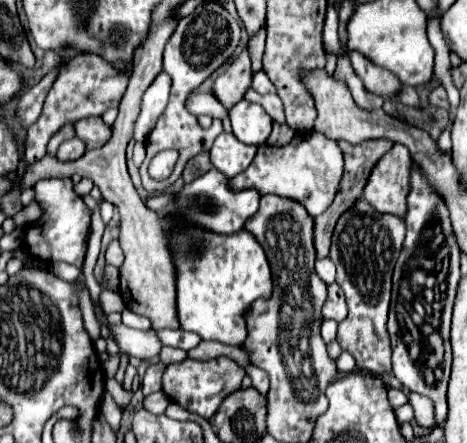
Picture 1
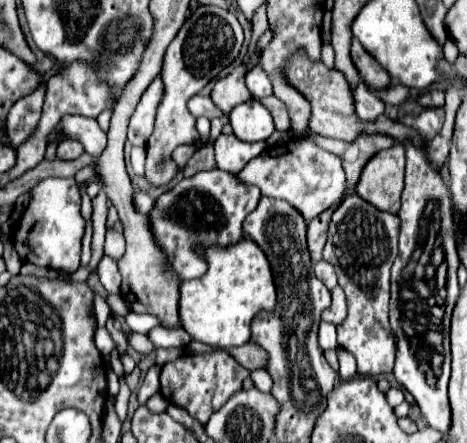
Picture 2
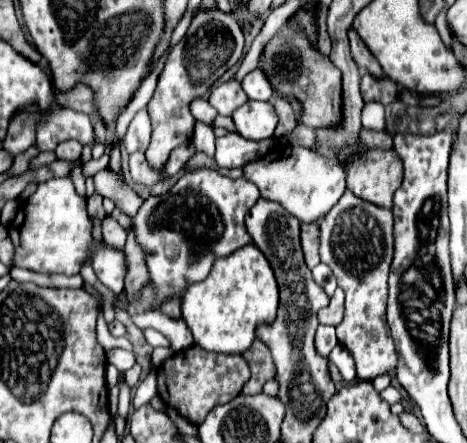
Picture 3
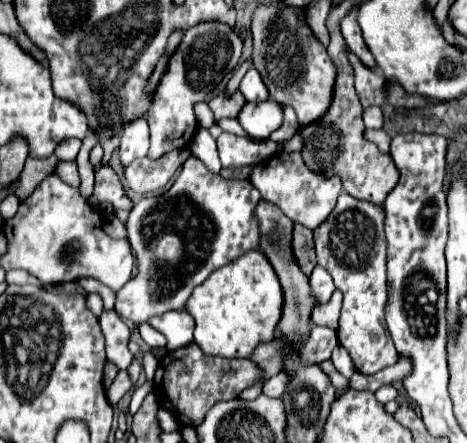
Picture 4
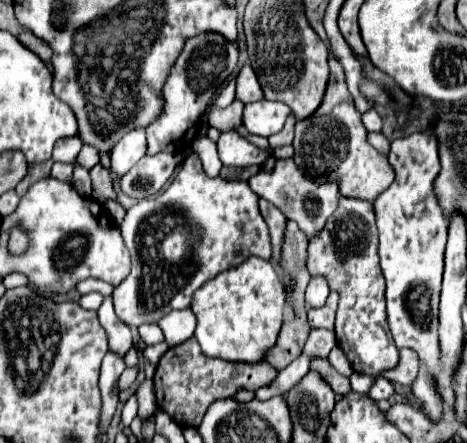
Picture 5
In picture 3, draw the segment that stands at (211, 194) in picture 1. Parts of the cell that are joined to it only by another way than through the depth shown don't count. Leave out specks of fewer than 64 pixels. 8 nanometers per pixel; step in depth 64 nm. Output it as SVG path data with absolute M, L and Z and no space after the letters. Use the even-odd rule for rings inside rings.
M208 168L186 172L164 196L146 198L138 214L132 218L132 224L138 242L148 254L152 286L142 288L134 302L130 302L124 292L120 294L128 314L142 314L166 298L180 298L190 284L200 282L210 274L216 258L228 256L250 244L252 238L244 228L244 216L258 198L260 192L252 182L244 178L232 180Z

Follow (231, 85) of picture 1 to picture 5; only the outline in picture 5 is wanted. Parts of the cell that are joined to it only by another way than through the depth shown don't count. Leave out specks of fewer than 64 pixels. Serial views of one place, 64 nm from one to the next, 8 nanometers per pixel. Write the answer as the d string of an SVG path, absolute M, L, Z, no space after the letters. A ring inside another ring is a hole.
M234 100L226 108L212 108L210 112L210 126L216 126L220 132L234 130L238 124L242 124L242 108L240 100Z

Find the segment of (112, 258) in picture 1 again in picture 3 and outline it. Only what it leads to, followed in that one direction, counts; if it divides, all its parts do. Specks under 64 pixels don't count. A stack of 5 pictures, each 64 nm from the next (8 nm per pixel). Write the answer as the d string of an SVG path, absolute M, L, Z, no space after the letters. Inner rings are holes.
M106 216L104 218L104 244L108 248L124 248L124 242L126 242L126 230L112 218L112 216Z

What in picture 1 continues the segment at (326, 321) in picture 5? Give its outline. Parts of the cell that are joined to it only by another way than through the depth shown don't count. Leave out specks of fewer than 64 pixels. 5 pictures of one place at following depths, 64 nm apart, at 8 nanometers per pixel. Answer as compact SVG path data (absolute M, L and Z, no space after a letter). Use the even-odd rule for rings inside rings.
M332 282L328 286L328 300L324 302L324 308L322 308L322 316L324 318L332 318L336 322L342 322L346 318L346 300L344 300L344 292L342 288Z

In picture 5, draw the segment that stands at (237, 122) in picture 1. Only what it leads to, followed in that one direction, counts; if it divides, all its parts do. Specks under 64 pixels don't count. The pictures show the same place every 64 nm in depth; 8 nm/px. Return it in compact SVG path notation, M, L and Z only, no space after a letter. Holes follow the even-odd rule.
M260 100L244 106L242 124L250 134L268 138L270 134L276 134L282 130L288 114L290 114L290 108L284 102Z

